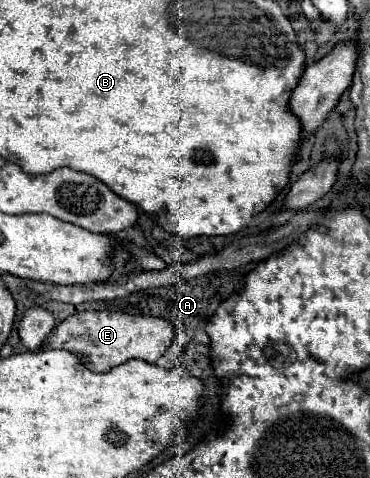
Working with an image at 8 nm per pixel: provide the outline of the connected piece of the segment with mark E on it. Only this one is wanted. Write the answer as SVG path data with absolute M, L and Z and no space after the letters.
M79 312L65 318L47 338L51 348L63 348L81 358L81 362L93 372L107 372L113 366L139 358L145 362L155 362L173 344L177 330L171 322L155 316L129 316L123 312Z

